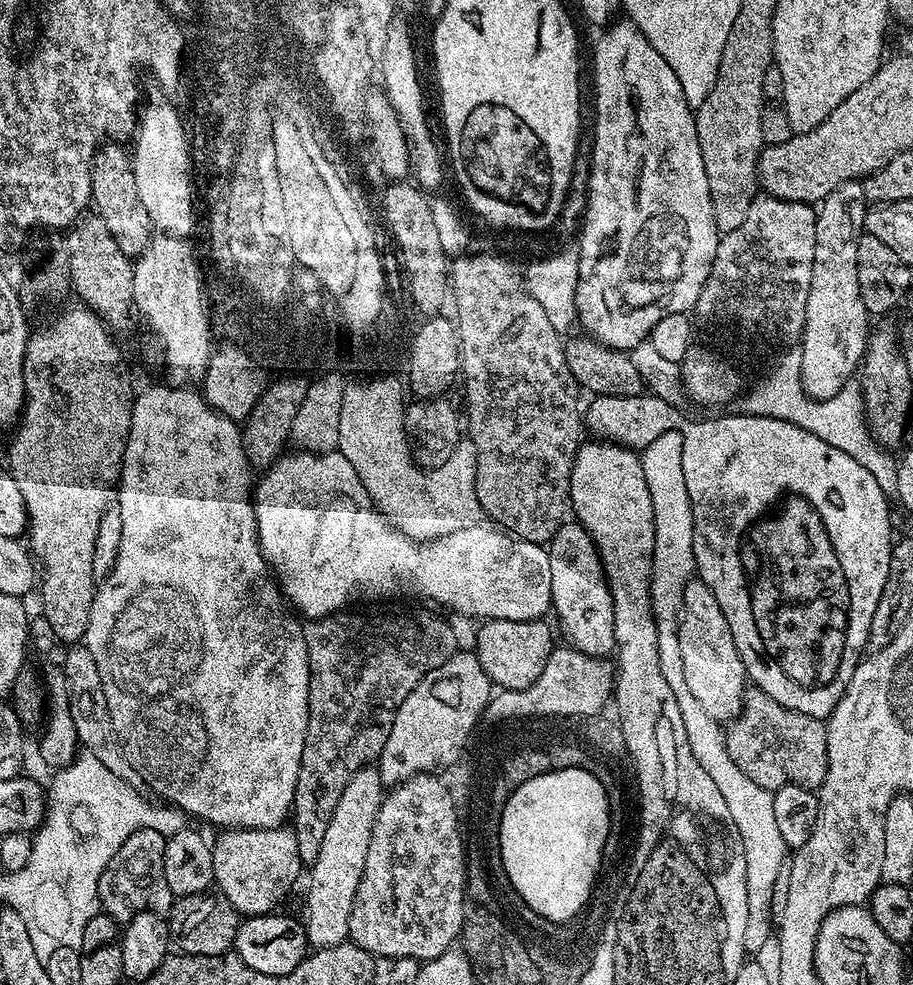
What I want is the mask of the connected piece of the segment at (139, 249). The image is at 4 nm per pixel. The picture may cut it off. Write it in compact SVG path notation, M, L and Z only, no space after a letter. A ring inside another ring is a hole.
M106 142L96 150L91 162L91 194L96 214L106 223L119 249L130 258L140 256L154 234L154 225L139 197L131 153L121 143Z

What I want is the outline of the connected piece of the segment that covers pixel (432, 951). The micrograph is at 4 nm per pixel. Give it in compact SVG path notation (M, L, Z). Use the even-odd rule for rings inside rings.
M421 774L410 777L409 780L397 784L385 795L378 810L377 821L374 822L373 834L370 838L369 850L366 853L365 869L358 884L357 896L354 898L353 910L350 914L349 937L351 943L357 944L362 950L373 952L376 956L397 956L411 960L433 960L449 951L459 941L464 924L466 907L465 889L465 856L460 848L456 834L456 822L453 820L452 803L448 793L438 783L440 776L436 774Z

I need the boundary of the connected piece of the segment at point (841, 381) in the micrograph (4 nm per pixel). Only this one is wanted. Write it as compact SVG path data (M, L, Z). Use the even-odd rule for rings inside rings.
M857 180L842 183L821 201L817 209L814 270L810 270L810 298L806 298L804 335L798 341L798 351L802 354L802 386L806 394L816 400L829 400L831 396L838 394L838 390L842 390L857 375L864 353L868 351L870 314L858 290L858 244L865 234L867 209L863 183Z

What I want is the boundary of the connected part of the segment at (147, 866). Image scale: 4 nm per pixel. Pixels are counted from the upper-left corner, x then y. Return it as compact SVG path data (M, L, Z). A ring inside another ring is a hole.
M143 828L126 842L110 858L110 862L102 870L98 882L100 907L105 913L117 922L126 922L140 912L158 912L168 914L174 903L170 886L166 886L166 870L164 869L164 851L166 850L166 837L158 834L158 830Z

